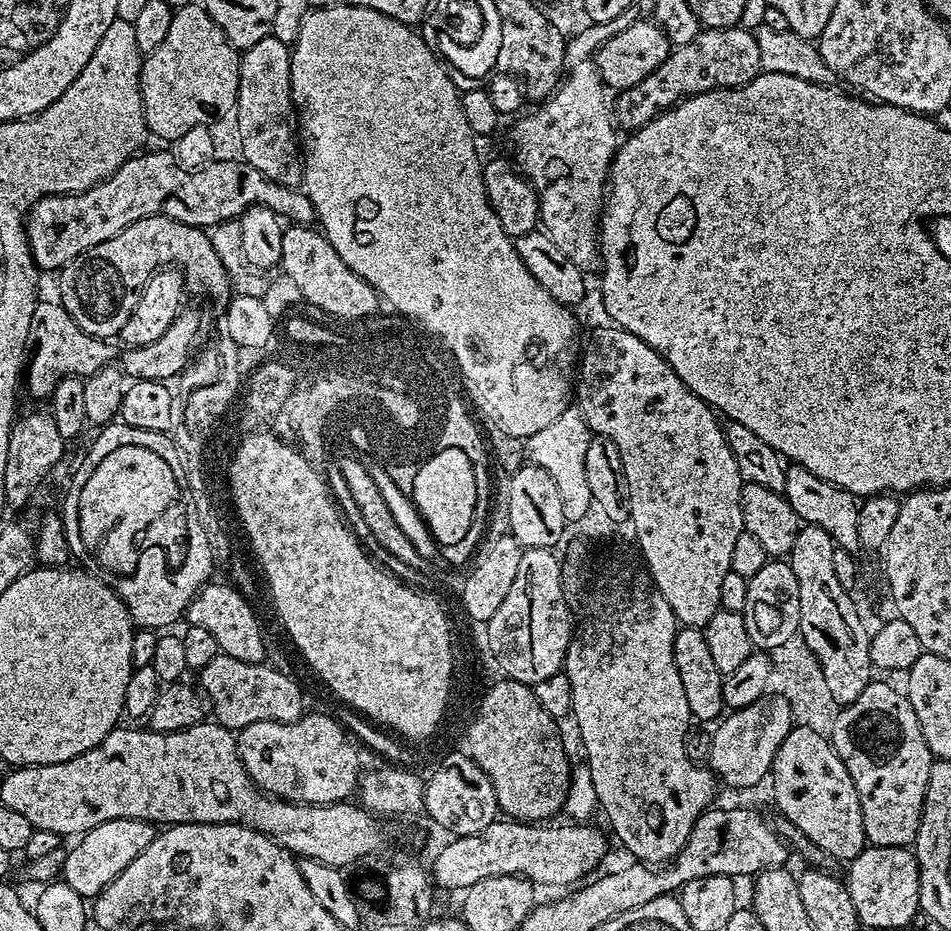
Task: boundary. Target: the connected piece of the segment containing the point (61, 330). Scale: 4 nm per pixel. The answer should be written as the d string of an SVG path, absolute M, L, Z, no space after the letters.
M39 301L34 310L30 353L26 364L26 384L36 398L47 399L57 383L67 376L89 378L109 365L112 350L105 339L86 334L70 318L63 304Z

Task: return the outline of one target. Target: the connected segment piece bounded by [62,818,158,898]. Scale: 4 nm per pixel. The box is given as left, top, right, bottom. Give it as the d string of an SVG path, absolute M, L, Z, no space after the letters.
M118 818L110 822L102 822L102 826L94 826L94 830L84 833L75 841L76 845L68 848L68 857L62 873L63 883L70 886L78 895L85 898L95 898L106 890L138 854L142 854L154 842L158 834L155 824L146 820L131 820Z

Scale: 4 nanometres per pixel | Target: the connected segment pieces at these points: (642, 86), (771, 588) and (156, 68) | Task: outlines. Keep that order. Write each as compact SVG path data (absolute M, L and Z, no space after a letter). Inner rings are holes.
M704 28L690 42L673 47L666 62L634 88L623 89L620 101L615 101L614 116L628 130L649 124L661 112L681 100L713 92L719 88L741 88L761 73L758 42L754 31L741 28Z
M772 558L762 566L762 570L758 570L758 574L748 577L746 604L754 604L754 608L745 606L743 610L746 634L750 634L753 649L771 650L794 638L800 630L800 599L798 578L791 563L784 558ZM758 604L768 604L768 608L760 608Z
M189 2L186 6L175 9L170 22L170 30L158 50L147 53L140 65L140 97L144 107L144 126L160 140L174 142L186 134L186 130L203 124L211 125L227 111L235 109L240 85L241 53L222 34L218 22L210 18L203 3Z

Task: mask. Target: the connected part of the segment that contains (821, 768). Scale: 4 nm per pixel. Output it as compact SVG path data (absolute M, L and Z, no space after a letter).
M794 726L773 758L771 780L779 815L794 822L794 826L798 826L810 842L826 850L828 856L838 862L851 862L866 847L862 806L854 782L823 731Z

